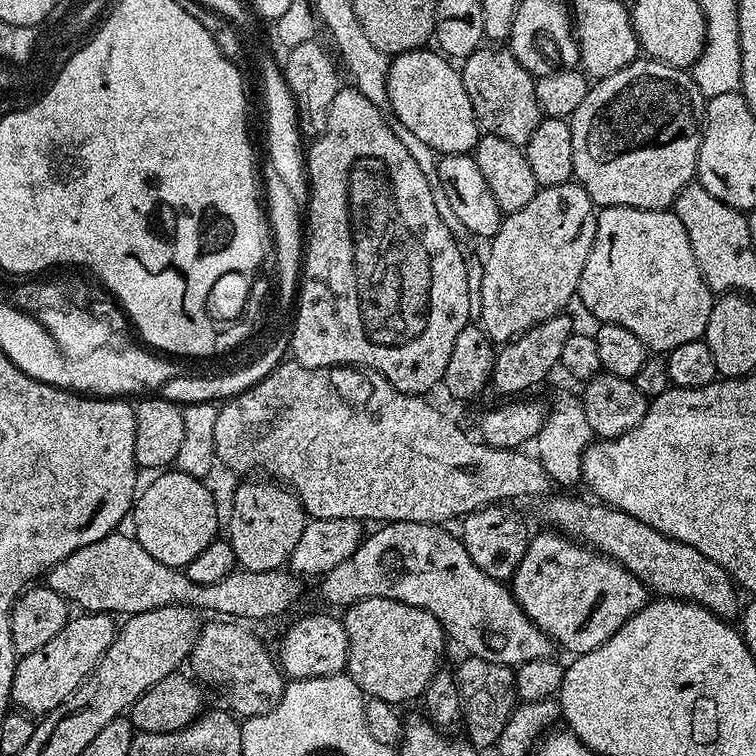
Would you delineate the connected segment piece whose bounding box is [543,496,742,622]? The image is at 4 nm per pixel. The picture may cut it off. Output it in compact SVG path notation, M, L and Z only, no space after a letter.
M556 496L553 500L547 500L543 501L544 520L548 523L545 525L551 526L569 540L577 541L592 551L599 552L601 556L617 560L631 576L638 577L645 588L657 597L701 604L720 620L729 622L735 621L735 616L737 619L741 615L741 593L732 577L726 570L722 570L722 566L710 562L706 554L694 550L694 546L686 546L646 526L646 522L603 502L579 500L576 496Z

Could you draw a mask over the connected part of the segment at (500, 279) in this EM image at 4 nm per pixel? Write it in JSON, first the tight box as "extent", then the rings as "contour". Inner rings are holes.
{"extent":[478,182,597,346],"contour":[[[569,182],[541,187],[526,206],[517,212],[509,212],[500,221],[500,228],[491,237],[488,257],[484,260],[484,273],[480,276],[478,288],[479,327],[484,329],[493,345],[503,346],[530,330],[535,324],[549,320],[551,316],[563,313],[564,308],[577,295],[580,287],[582,266],[590,254],[590,246],[596,233],[597,209],[592,203],[590,194],[581,184]]]}

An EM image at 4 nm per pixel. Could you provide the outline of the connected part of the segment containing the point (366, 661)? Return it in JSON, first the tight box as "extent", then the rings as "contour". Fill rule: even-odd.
{"extent":[342,598,446,706],"contour":[[[366,598],[359,600],[357,604],[348,605],[342,616],[342,623],[348,639],[346,672],[365,697],[403,706],[407,700],[425,695],[438,671],[436,663],[444,652],[444,644],[446,645],[446,633],[434,614],[390,598]]]}

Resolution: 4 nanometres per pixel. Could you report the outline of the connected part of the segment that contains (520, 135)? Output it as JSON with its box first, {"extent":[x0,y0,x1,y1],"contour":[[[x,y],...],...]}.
{"extent":[460,46,542,145],"contour":[[[481,46],[475,52],[471,52],[462,64],[460,77],[466,86],[466,94],[472,103],[472,109],[476,115],[476,120],[480,123],[481,129],[487,135],[497,136],[498,138],[506,138],[506,142],[514,142],[518,145],[528,143],[530,134],[534,134],[534,130],[538,130],[542,119],[542,113],[538,106],[538,98],[536,97],[536,81],[537,77],[526,70],[526,66],[522,66],[522,62],[518,62],[518,58],[514,58],[511,51],[504,52],[500,46]]]}

